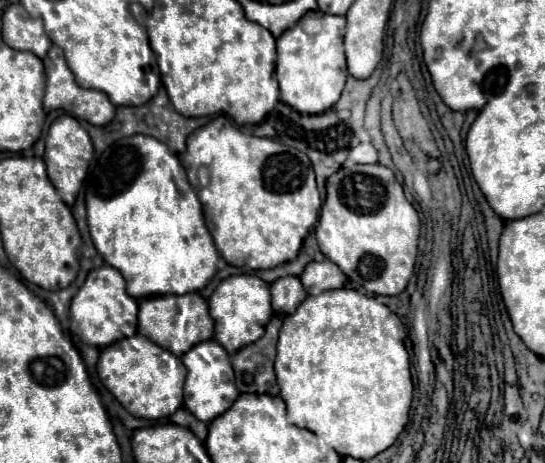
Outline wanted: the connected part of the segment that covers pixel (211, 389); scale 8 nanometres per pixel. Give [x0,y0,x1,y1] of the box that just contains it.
[181,340,239,422]

